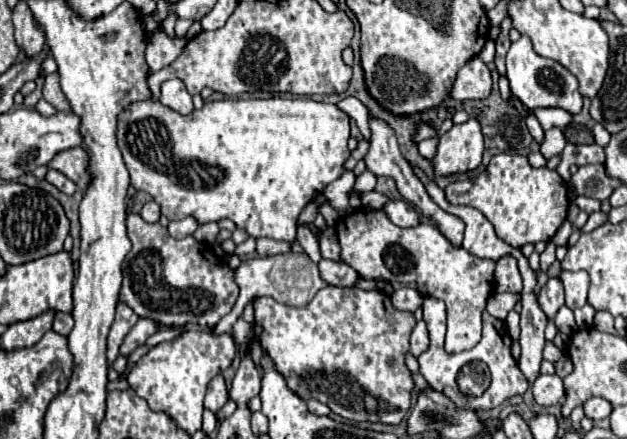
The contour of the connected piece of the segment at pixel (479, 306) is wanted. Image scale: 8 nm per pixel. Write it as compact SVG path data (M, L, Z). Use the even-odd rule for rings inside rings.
M356 209L352 215L338 219L338 241L344 253L344 263L354 267L364 279L384 279L388 283L418 285L426 297L436 297L446 303L447 331L445 350L460 353L472 349L482 331L482 311L488 297L494 293L494 261L480 259L462 247L454 247L434 225L420 223L418 227L402 229L394 225L386 213Z

